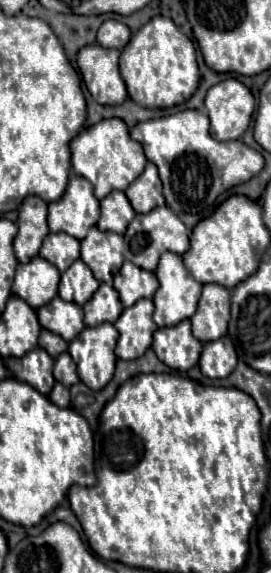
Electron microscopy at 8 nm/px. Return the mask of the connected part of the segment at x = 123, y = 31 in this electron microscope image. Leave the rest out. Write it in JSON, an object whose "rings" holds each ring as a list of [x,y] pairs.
{"rings":[[[106,20],[98,30],[98,44],[102,48],[122,50],[130,40],[130,28],[118,20]]]}

